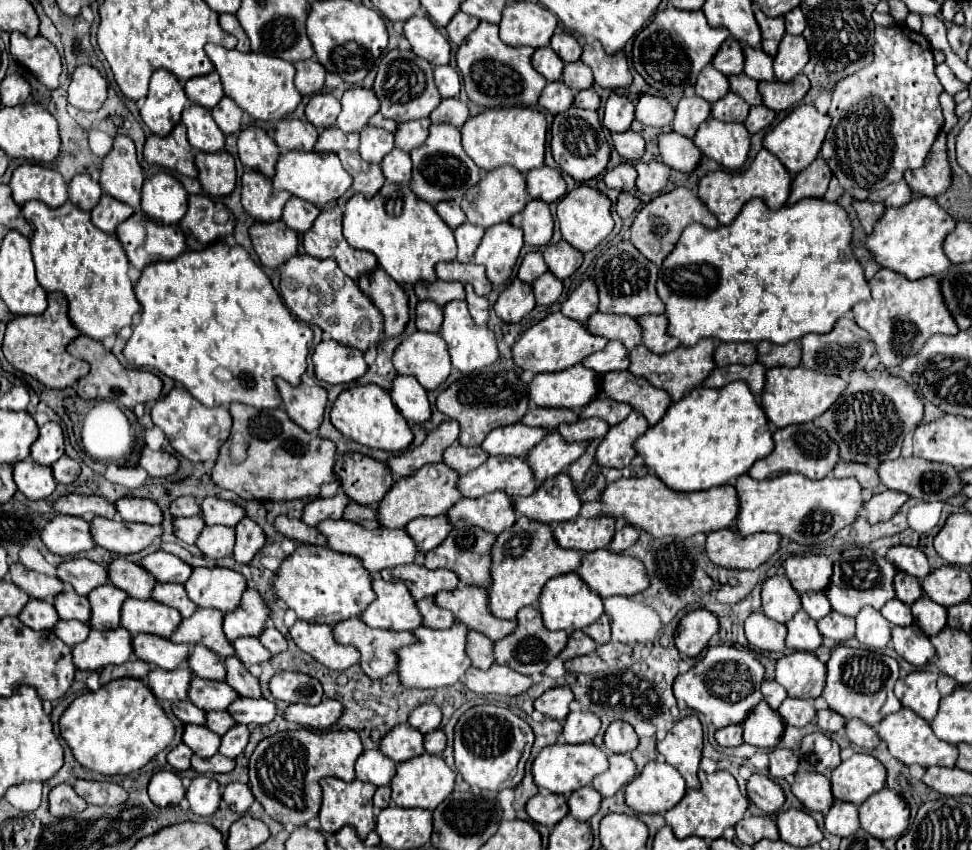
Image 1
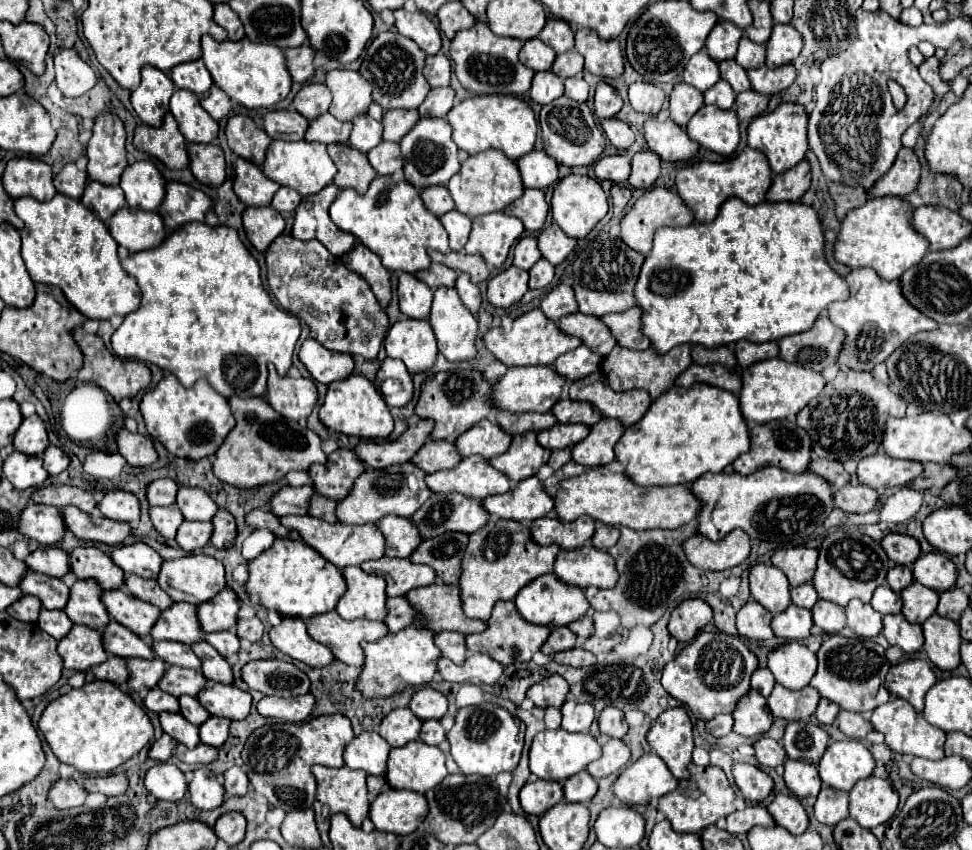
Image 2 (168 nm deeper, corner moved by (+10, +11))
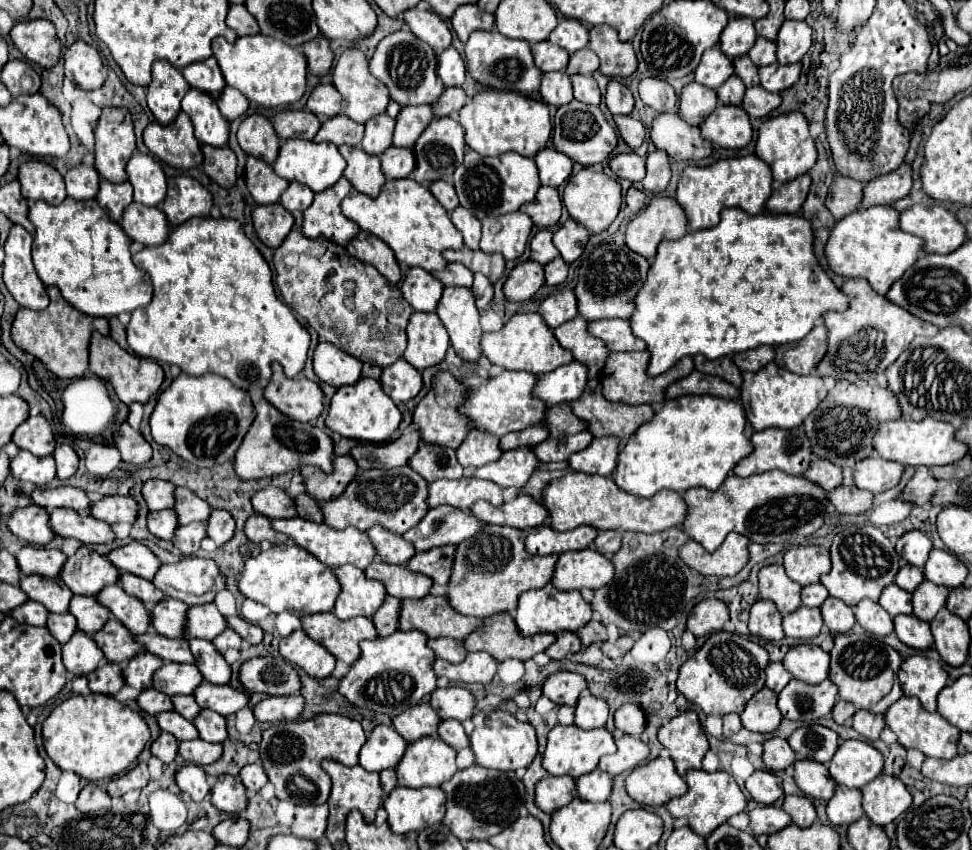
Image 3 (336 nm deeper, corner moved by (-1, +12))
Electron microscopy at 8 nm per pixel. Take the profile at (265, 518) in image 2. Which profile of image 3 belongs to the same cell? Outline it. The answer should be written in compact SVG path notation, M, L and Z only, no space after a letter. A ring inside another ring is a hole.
M258 513L248 517L248 521L244 525L244 533L252 543L262 543L262 541L286 543L288 541L286 535L282 535L270 527L270 519L266 519L264 515L258 515Z

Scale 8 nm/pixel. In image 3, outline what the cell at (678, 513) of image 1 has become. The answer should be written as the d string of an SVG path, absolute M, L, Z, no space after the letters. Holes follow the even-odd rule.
M566 473L560 479L550 481L542 491L542 505L548 511L550 527L554 531L570 531L580 525L590 525L594 529L614 529L614 531L634 531L634 533L658 533L670 527L678 527L684 521L686 505L676 491L660 491L652 499L640 499L620 491L610 477Z

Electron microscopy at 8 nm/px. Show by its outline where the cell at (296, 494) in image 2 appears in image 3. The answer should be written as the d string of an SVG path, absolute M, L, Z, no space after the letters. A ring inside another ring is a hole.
M266 487L262 491L256 491L256 495L252 495L250 503L256 513L260 513L268 519L296 517L294 501L278 487ZM268 513L272 513L272 515L268 515Z

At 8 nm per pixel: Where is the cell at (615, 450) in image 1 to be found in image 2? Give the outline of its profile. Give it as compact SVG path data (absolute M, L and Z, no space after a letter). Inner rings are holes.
M599 420L591 426L591 432L585 440L573 446L573 460L585 466L605 466L613 456L613 446L621 438L625 428L617 424L617 420Z

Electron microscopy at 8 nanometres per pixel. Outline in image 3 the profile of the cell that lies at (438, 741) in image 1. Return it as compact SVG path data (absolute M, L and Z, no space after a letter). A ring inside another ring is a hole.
M454 719L442 721L440 727L438 727L438 735L442 737L442 741L446 741L454 749L462 749L462 747L470 745L470 739L466 737L462 723L454 721Z

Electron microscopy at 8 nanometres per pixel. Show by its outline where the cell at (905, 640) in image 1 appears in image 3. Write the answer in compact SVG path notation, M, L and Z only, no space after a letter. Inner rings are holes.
M898 615L894 617L894 629L902 643L914 649L930 649L934 645L930 625L922 619L916 619L914 615Z

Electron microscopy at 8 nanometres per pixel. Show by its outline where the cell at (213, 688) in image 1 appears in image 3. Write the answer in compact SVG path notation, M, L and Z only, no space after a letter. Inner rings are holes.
M164 663L156 673L152 687L166 695L188 695L202 683L200 671L194 665Z

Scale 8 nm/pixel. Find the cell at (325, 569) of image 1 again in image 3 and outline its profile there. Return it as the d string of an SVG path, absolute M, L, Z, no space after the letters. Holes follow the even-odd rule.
M294 543L272 545L256 557L248 557L238 579L238 589L244 597L266 605L272 613L288 611L298 617L332 611L336 597L340 595L340 583L336 581L334 571Z

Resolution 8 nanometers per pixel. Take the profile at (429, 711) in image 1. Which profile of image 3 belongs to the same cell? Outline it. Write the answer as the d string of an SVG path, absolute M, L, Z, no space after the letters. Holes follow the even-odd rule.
M460 685L436 689L432 693L432 707L440 715L440 719L456 719L466 721L472 717L476 707L476 697Z

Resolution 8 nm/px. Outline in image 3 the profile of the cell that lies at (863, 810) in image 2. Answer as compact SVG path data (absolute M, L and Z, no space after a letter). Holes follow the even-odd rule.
M884 773L878 775L872 783L864 785L862 795L866 817L880 827L892 823L912 805L912 795L904 787L904 783L898 777Z

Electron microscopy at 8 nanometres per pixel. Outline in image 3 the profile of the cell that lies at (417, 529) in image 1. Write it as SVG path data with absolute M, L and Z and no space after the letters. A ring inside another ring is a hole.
M380 525L370 527L366 533L372 539L372 545L376 547L376 557L380 561L384 561L384 563L404 565L416 553L414 547L412 547L412 543L408 543L400 535L394 535L394 533L386 531Z

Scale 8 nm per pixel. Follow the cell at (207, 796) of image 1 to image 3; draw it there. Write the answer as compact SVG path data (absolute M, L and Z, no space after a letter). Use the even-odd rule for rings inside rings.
M222 775L212 787L212 805L224 813L242 813L248 807L246 787L238 777Z

